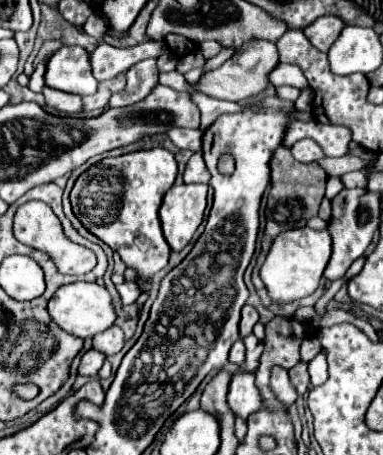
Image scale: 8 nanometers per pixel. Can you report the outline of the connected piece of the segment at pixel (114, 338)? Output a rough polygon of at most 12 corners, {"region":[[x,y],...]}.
{"region":[[116,325],[92,337],[92,347],[104,355],[118,353],[124,333]]}

